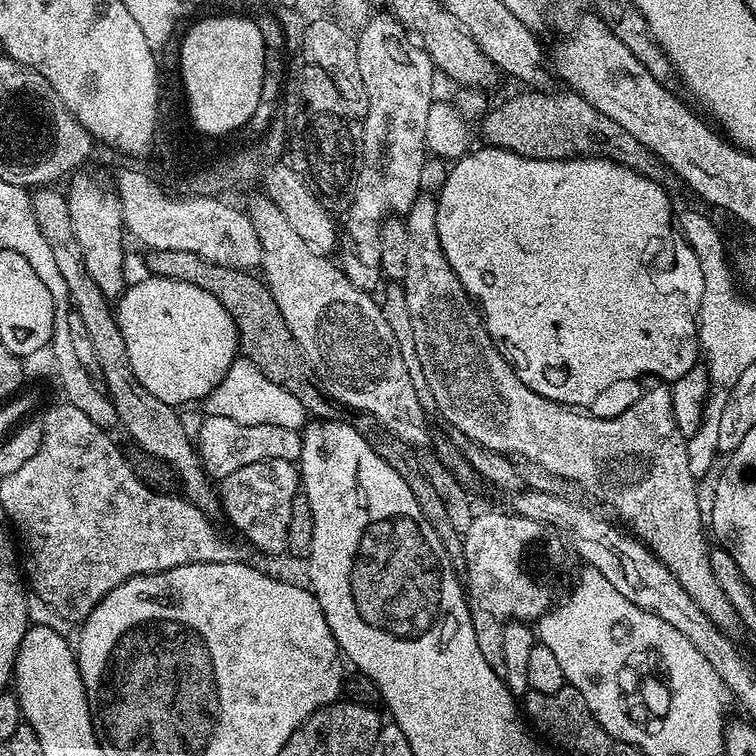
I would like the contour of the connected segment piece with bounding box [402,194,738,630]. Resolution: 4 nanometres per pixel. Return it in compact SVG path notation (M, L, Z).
M421 194L416 197L414 206L410 206L410 210L406 214L406 223L408 225L407 257L406 257L406 274L402 281L406 296L407 309L410 310L410 320L413 323L415 349L418 350L419 364L422 365L422 371L426 376L427 385L430 386L431 393L437 402L436 412L444 415L449 420L452 428L462 430L462 434L466 434L466 438L473 444L481 444L483 448L489 448L495 452L502 452L509 458L517 458L521 456L524 460L529 460L536 468L541 468L548 476L557 476L560 480L565 480L568 484L573 484L576 488L581 488L588 496L593 496L600 504L605 504L612 512L617 512L622 519L628 520L627 527L630 529L631 535L637 540L641 540L644 545L651 550L655 556L660 559L664 565L670 570L670 574L674 574L674 578L678 578L678 582L682 586L682 590L686 590L686 594L690 594L690 598L694 598L696 603L702 610L702 614L706 614L706 618L710 618L710 622L714 622L718 627L725 630L732 630L737 627L736 611L734 606L730 606L726 594L722 594L722 586L718 586L718 578L714 574L714 570L710 566L710 558L708 557L710 545L704 541L704 532L706 536L706 524L700 521L700 496L696 493L697 477L690 474L690 462L686 462L686 454L688 453L688 442L682 434L682 430L678 430L678 422L674 418L674 406L672 405L672 390L667 383L653 383L653 388L648 388L629 408L621 410L617 416L587 416L587 411L581 410L576 406L567 404L559 404L550 398L542 398L542 394L534 394L534 390L530 390L530 386L526 386L526 382L522 382L522 378L518 378L515 368L508 363L506 357L501 354L489 338L488 332L484 329L484 317L471 296L462 286L462 282L458 278L458 274L454 274L454 270L450 266L450 262L446 262L444 251L442 250L442 242L438 238L438 218L436 217L436 202L430 195Z

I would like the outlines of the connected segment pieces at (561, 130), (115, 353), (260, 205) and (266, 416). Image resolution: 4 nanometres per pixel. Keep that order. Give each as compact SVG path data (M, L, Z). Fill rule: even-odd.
M520 90L517 96L504 100L484 120L484 136L493 148L518 154L522 158L535 160L570 160L573 156L602 156L633 168L638 174L654 182L667 185L670 173L634 134L626 134L614 118L606 118L602 110L594 110L586 98L571 90L538 92Z
M40 186L31 193L34 222L38 222L38 230L42 230L50 251L54 253L56 265L66 281L72 299L74 314L82 318L92 339L98 370L104 378L114 410L127 432L146 453L169 462L174 468L180 477L180 490L184 498L208 515L215 515L220 508L219 497L201 464L199 451L185 429L183 417L173 405L162 402L135 378L130 367L126 342L123 341L121 328L116 321L116 313L110 307L109 297L104 296L102 290L98 290L98 282L90 278L90 270L86 270L86 262L82 258L82 246L78 246L78 238L74 238L74 222L70 220L67 195L63 191L55 192L56 190L52 186Z
M266 195L254 197L246 205L246 213L262 246L262 279L270 294L274 294L274 302L278 302L290 334L294 334L312 365L323 391L337 405L345 404L351 410L378 418L402 442L413 446L426 443L429 417L419 405L397 339L383 316L381 305L372 301L369 293L358 290L346 278L339 263L331 264L327 255L308 245Z
M238 358L228 370L226 376L218 382L209 396L204 397L202 408L207 415L218 418L230 418L233 422L242 422L246 426L286 426L303 429L306 413L302 402L290 394L290 390L282 390L278 382L270 382L254 362Z

